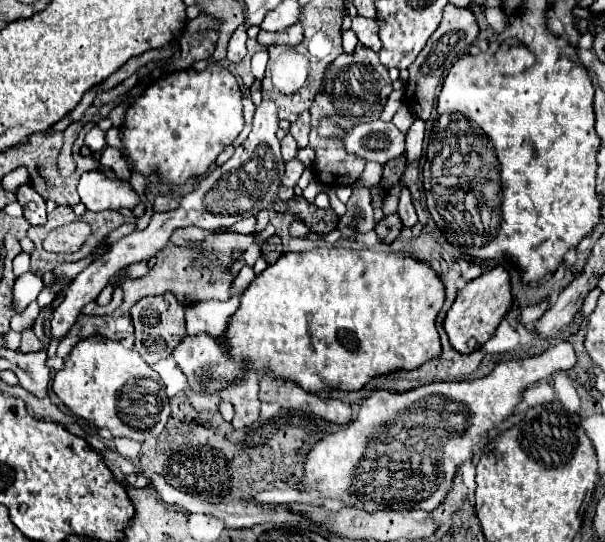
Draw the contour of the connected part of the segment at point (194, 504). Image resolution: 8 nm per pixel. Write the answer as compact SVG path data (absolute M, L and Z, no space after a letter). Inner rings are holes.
M152 473L152 475L150 475L150 485L158 491L158 495L160 495L160 499L162 499L164 503L174 505L176 509L186 509L186 511L190 511L190 513L204 511L204 503L202 503L198 497L194 497L194 495L190 495L190 493L184 493L184 491L172 487L172 485L168 485L162 475Z

